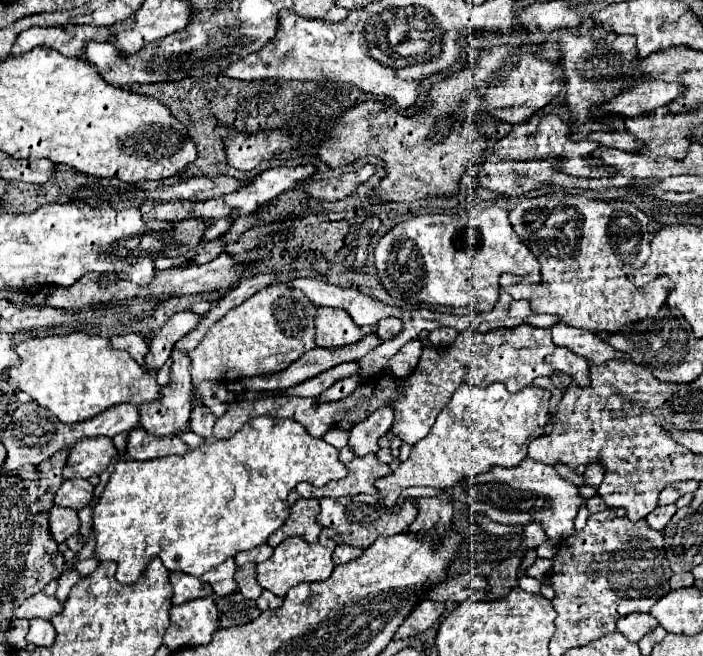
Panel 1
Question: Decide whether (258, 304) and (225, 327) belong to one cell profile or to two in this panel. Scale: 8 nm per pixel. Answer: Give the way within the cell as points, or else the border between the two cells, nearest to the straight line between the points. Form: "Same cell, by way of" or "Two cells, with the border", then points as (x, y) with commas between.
Same cell, by way of (225, 325)

